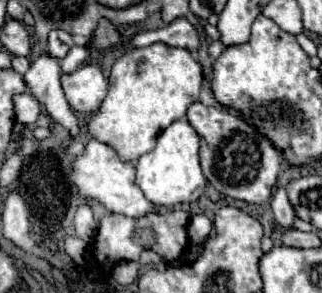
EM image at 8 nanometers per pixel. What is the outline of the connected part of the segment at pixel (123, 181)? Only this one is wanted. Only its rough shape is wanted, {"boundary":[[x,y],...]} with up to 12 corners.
{"boundary":[[89,139],[75,159],[83,199],[135,219],[157,211],[135,163]]}

